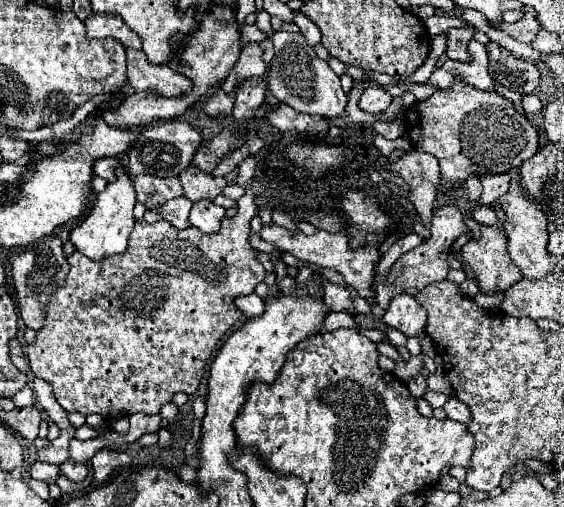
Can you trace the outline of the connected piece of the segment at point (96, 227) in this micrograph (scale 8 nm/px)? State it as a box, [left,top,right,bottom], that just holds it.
[70,168,136,260]

